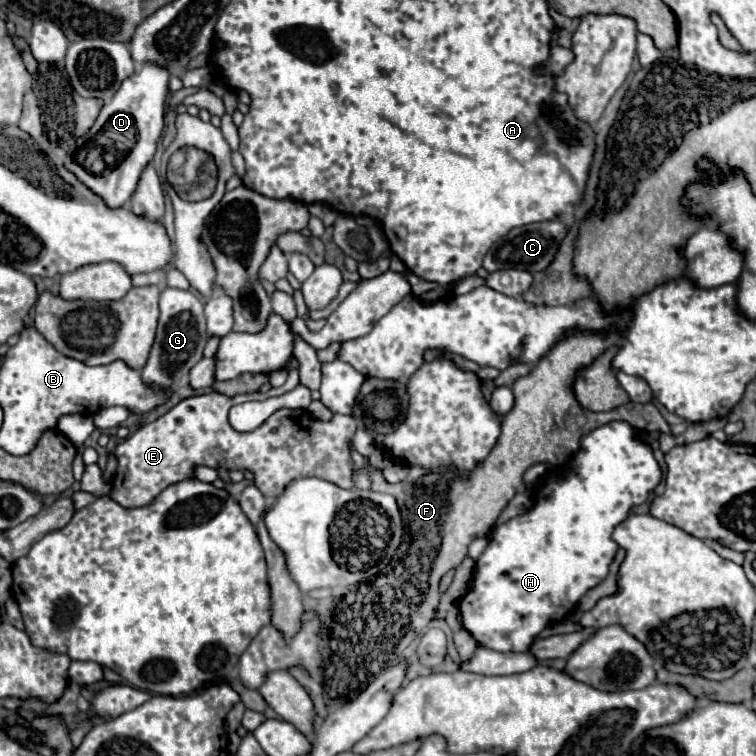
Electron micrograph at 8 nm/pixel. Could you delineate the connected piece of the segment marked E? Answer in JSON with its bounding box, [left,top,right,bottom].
[111,368,355,508]

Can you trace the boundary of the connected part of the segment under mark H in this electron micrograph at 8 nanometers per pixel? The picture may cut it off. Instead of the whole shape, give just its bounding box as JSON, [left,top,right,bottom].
[459,422,661,652]

